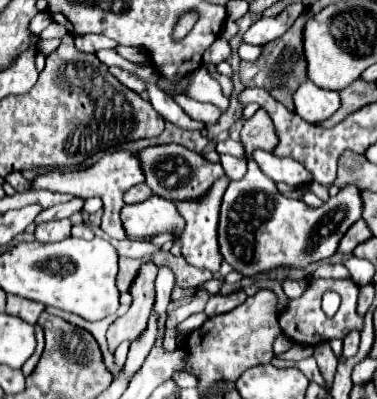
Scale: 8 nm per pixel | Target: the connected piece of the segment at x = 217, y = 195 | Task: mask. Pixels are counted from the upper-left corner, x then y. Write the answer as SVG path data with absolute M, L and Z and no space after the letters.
M220 178L210 192L202 198L202 200L190 200L190 202L176 202L176 208L180 210L182 218L186 220L186 228L184 234L180 236L180 246L182 246L182 256L188 264L196 266L196 268L208 268L210 272L218 272L222 256L220 256L220 248L218 248L218 238L216 238L216 228L218 228L218 210L220 210L220 202L222 202L222 194L228 186L228 178Z

